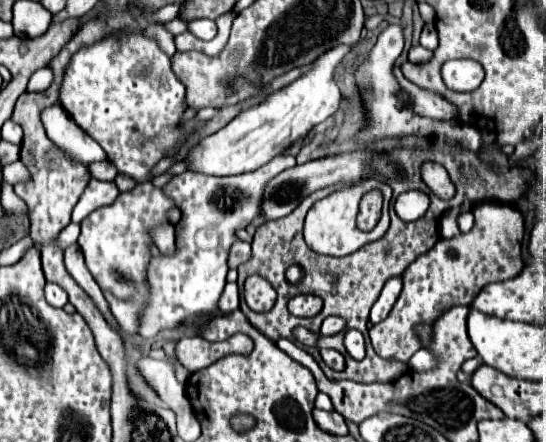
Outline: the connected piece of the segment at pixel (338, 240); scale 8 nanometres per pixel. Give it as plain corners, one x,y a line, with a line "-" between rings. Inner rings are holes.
363,179
358,183
352,183
350,187
342,187
340,191
324,197
322,201
314,203
312,209
306,215
306,225
304,225
304,239
306,239
306,243
316,253
332,255
332,257
344,257
344,255
350,255
350,253
358,251
364,243
380,239
386,233
388,225
390,225
389,207
392,193
391,187
383,180
-
373,189
378,189
383,195
382,213
378,225
370,233
364,233
364,231
360,231
356,227
356,215
358,215
362,195

